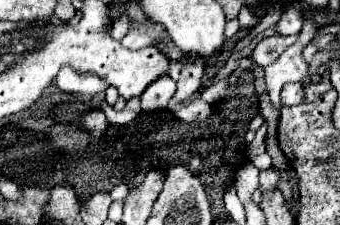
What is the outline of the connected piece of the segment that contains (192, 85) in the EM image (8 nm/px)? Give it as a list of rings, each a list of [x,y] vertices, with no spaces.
[[[185,55],[181,61],[171,61],[169,77],[175,79],[175,83],[177,83],[177,93],[173,97],[175,101],[183,101],[183,99],[191,97],[201,87],[203,59]]]

